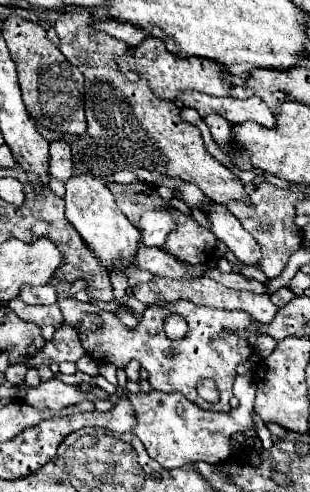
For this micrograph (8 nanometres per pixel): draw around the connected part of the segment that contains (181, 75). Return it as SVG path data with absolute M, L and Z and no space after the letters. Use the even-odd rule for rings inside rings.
M145 38L139 46L135 46L135 66L137 66L137 74L151 84L153 94L169 102L177 102L177 96L185 90L199 90L211 96L229 96L229 92L233 90L233 82L225 80L231 74L225 72L221 64L213 60L201 60L197 56L179 58L171 54L165 48L165 42L159 38Z

